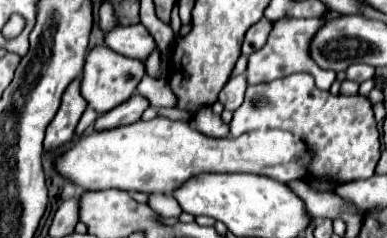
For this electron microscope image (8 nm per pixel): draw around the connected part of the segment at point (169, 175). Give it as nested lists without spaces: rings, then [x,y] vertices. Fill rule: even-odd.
[[[156,117],[152,121],[136,121],[132,125],[92,131],[80,137],[76,145],[72,145],[66,153],[54,159],[54,169],[60,177],[74,183],[82,191],[122,189],[122,191],[142,191],[142,193],[172,193],[178,185],[182,185],[182,181],[198,173],[256,173],[256,175],[266,175],[276,181],[288,183],[292,179],[306,177],[306,167],[304,167],[306,161],[310,161],[310,153],[306,153],[306,145],[302,145],[298,137],[286,131],[280,131],[280,129],[250,131],[240,137],[212,139],[212,137],[198,133],[198,129],[194,129],[190,123]]]

